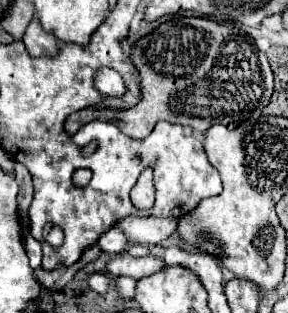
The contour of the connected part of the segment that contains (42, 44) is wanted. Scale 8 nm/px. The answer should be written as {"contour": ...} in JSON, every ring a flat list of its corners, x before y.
{"contour":[[30,21,26,33,24,33,24,45,26,45,26,51,32,55,32,57,52,57,58,53,58,45,56,45,56,37,52,37,50,33,46,33,40,25,40,21]]}

